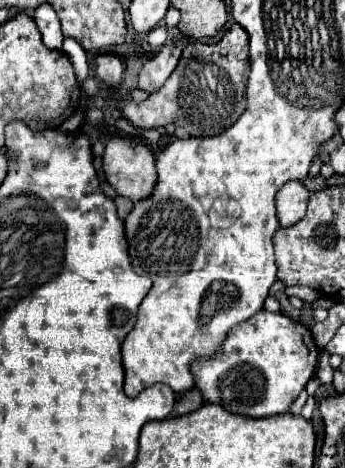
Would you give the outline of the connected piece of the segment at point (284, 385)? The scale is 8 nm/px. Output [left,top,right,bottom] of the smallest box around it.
[192,309,320,417]

